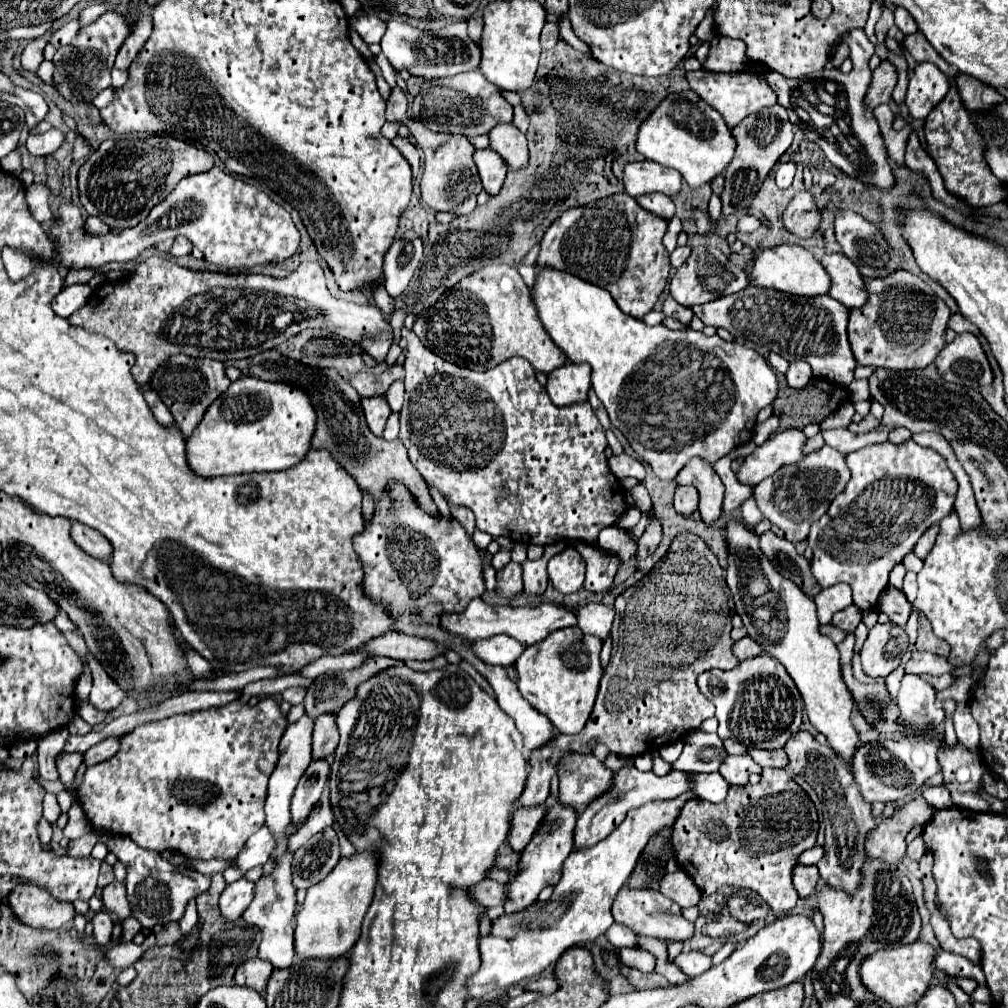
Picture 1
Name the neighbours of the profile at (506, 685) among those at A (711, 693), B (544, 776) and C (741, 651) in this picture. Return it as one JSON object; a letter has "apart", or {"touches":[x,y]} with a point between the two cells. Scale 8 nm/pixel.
{"A":"apart","B":{"touches":[537,747]},"C":"apart"}

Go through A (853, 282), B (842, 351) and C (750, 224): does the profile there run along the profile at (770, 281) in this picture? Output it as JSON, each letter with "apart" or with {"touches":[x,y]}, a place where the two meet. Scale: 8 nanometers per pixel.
{"A":{"touches":[828,275]},"B":{"touches":[788,293]},"C":"apart"}

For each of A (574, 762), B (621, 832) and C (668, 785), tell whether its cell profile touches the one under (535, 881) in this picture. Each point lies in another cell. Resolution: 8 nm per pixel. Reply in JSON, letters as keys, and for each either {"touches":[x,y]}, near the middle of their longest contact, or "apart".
{"A":{"touches":[567,806]},"B":{"touches":[561,868]},"C":{"touches":[572,832]}}

